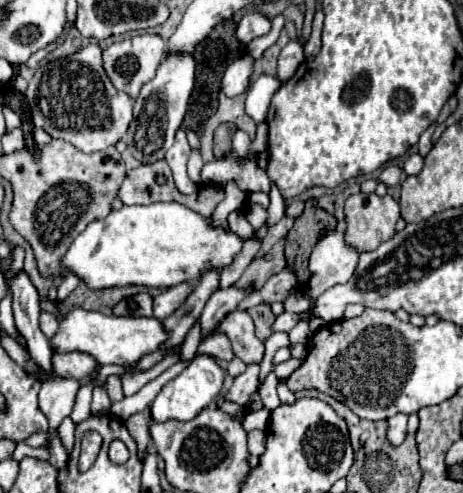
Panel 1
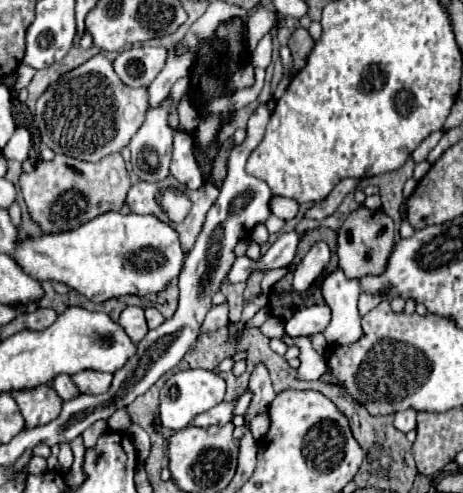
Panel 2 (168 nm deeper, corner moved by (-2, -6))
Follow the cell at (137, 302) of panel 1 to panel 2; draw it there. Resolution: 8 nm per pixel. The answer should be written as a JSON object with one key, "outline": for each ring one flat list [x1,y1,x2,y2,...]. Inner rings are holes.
{"outline":[[128,306,128,308,124,308,124,312,120,314,118,324,126,330,126,334,134,342,140,342,142,336,146,336,146,332,148,332,144,308,140,308,140,306]]}

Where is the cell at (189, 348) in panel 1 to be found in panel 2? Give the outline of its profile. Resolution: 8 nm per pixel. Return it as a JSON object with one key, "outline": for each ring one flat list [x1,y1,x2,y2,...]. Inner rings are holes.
{"outline":[[220,304,220,306,212,306,210,312,204,318,204,324,200,328,200,334,224,328,228,324,228,304]]}

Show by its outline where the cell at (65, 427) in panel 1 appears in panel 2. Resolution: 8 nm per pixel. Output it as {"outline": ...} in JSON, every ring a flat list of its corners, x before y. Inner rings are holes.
{"outline":[[60,442,60,452,58,452,58,460,62,464,62,470,68,470,74,462,74,456,72,456,72,448,68,442]]}

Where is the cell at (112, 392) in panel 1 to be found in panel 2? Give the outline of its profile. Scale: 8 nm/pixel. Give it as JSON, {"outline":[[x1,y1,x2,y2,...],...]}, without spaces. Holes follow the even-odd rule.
{"outline":[[126,408,116,410,116,412,110,416,110,420,108,420,110,430,116,430,116,432,126,432,126,430,130,428,130,424,132,424,132,420,130,420]]}

